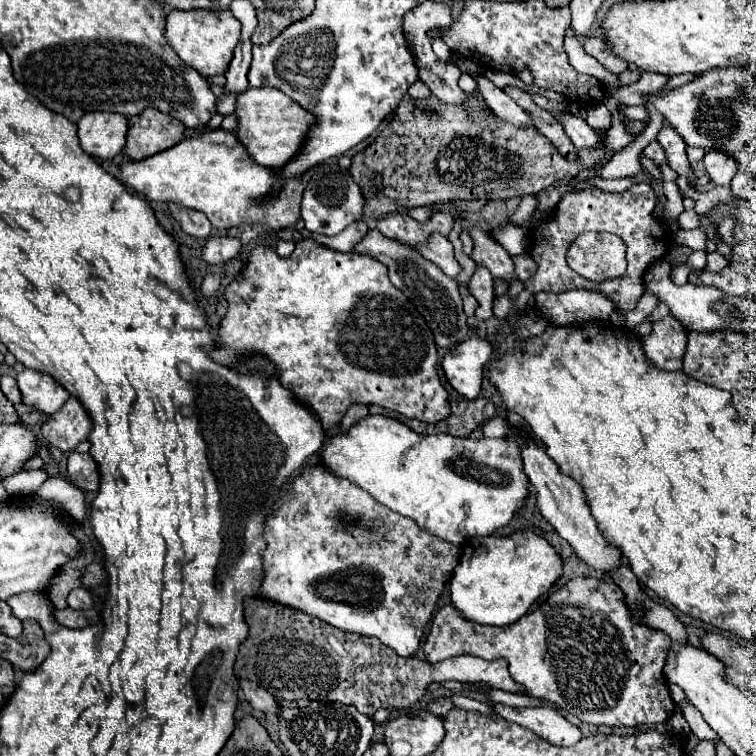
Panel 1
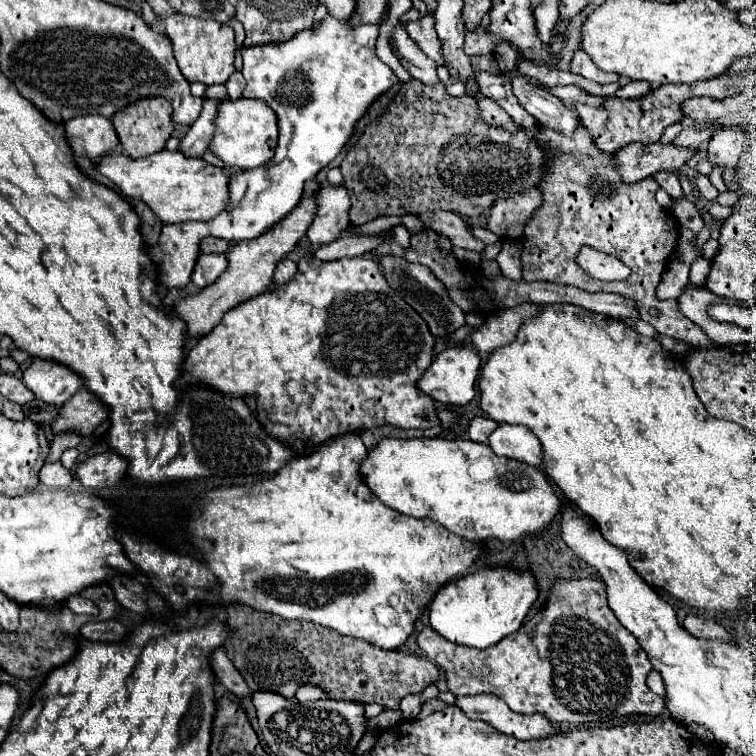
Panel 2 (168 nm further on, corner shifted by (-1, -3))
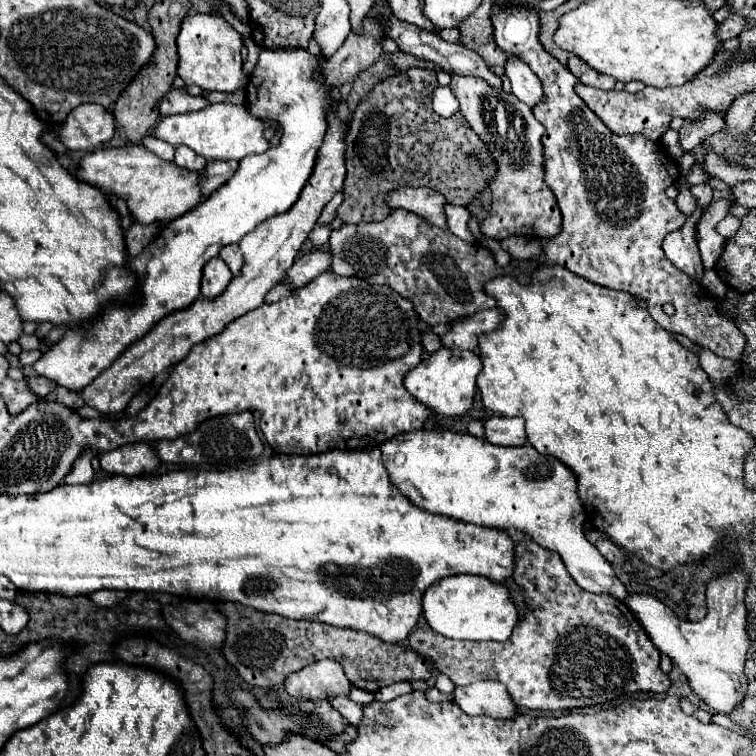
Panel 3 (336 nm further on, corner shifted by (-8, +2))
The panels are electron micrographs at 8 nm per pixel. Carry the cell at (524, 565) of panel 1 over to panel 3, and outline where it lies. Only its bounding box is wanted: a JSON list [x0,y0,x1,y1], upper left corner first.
[422,574,518,642]

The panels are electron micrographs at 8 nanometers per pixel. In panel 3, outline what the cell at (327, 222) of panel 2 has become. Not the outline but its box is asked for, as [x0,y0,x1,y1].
[310,224,330,248]

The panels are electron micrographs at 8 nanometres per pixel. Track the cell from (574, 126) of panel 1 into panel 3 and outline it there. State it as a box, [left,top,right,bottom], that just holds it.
[504,58,542,108]

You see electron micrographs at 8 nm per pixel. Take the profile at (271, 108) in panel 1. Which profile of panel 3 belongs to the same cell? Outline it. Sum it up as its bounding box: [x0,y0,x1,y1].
[152,104,270,160]

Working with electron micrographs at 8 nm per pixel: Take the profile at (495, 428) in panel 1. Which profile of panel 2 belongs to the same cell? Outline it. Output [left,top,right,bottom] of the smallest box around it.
[467,417,499,443]

